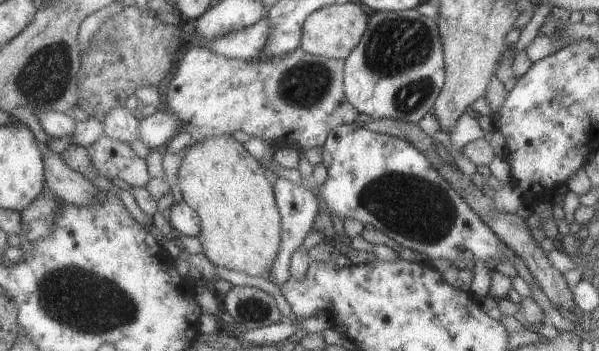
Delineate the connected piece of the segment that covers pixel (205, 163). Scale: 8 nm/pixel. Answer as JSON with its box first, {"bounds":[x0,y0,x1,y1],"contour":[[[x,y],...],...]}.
{"bounds":[178,134,282,277],"contour":[[[223,134],[204,142],[194,141],[191,147],[187,147],[178,173],[183,199],[198,211],[202,221],[198,239],[201,241],[203,253],[221,268],[242,271],[252,276],[265,277],[269,274],[282,251],[282,212],[274,186],[265,177],[265,168],[260,161],[242,143],[233,139],[231,134]]]}

